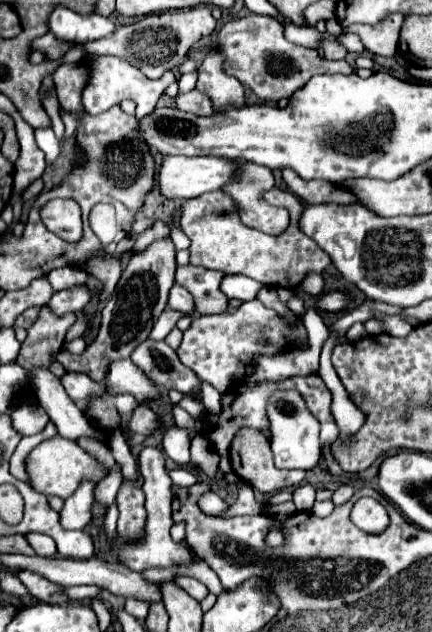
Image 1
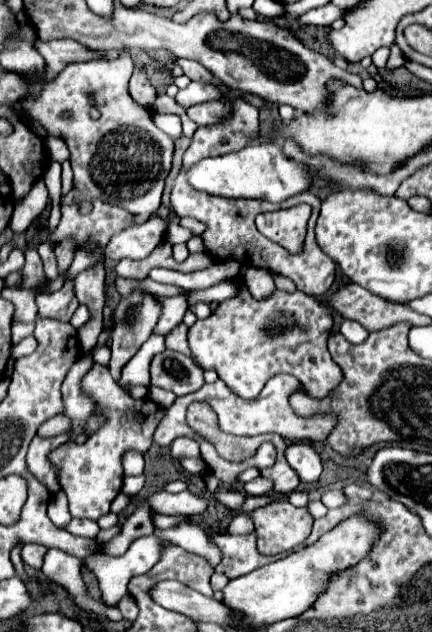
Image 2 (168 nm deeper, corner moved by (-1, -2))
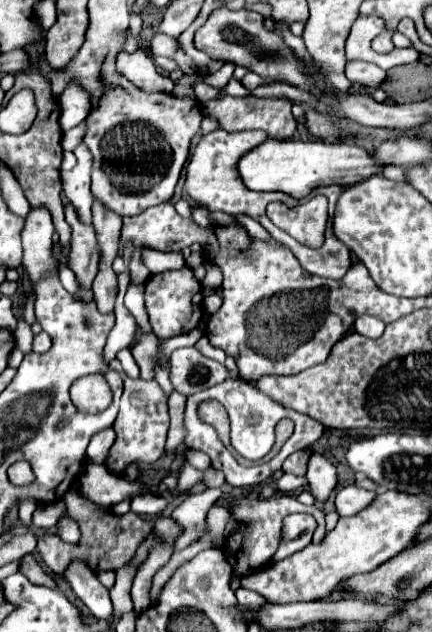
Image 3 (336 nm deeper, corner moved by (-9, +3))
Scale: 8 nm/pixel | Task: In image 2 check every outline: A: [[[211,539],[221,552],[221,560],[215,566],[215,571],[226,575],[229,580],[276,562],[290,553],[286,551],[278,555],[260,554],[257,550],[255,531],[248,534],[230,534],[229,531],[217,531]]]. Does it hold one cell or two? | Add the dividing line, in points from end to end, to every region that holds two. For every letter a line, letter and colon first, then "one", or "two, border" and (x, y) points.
A: one

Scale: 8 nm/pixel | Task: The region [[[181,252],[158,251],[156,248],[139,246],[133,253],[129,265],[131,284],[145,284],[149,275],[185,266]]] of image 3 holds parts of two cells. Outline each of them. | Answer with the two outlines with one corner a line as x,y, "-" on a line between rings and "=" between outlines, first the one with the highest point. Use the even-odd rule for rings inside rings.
139,246
138,250
140,262
144,264
150,275
177,270
185,266
185,258
181,252
158,251
156,248
147,246
=
136,249
136,251
133,253
129,268
130,268
129,272
131,274
130,276
131,284
136,285
145,284
150,274
149,271
146,270
144,264
140,262
140,253
138,249

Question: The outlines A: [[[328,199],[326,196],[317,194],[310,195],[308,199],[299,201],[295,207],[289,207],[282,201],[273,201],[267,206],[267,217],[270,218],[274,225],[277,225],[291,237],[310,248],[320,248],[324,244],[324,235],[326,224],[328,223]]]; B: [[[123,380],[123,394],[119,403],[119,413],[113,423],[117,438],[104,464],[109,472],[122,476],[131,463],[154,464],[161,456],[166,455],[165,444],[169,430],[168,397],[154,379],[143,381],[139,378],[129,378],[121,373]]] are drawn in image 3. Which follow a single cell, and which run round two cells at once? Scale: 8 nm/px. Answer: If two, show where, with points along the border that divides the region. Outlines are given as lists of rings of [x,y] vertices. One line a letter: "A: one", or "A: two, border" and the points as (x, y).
A: one
B: one

